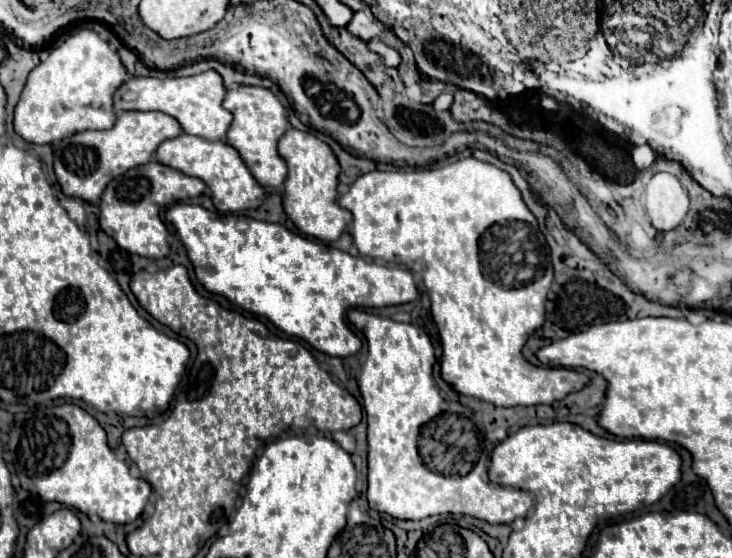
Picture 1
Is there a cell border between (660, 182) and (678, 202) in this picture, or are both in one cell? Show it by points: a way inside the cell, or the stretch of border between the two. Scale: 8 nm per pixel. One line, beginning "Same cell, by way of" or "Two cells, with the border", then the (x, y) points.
Same cell, by way of (669, 193)

